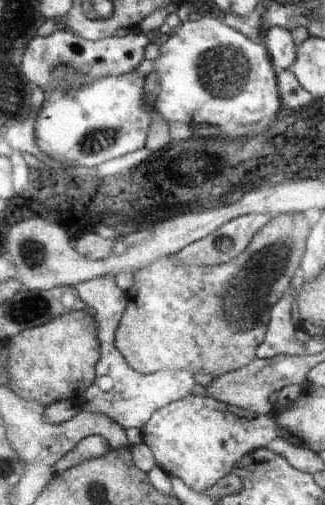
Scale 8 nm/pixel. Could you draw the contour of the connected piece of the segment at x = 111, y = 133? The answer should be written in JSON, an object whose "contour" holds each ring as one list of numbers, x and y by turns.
{"contour":[[135,70,97,78,79,90,51,90,37,112,35,144,55,160,77,162,79,166,89,168,143,148,151,122,151,112,143,106,143,86,145,76]]}

